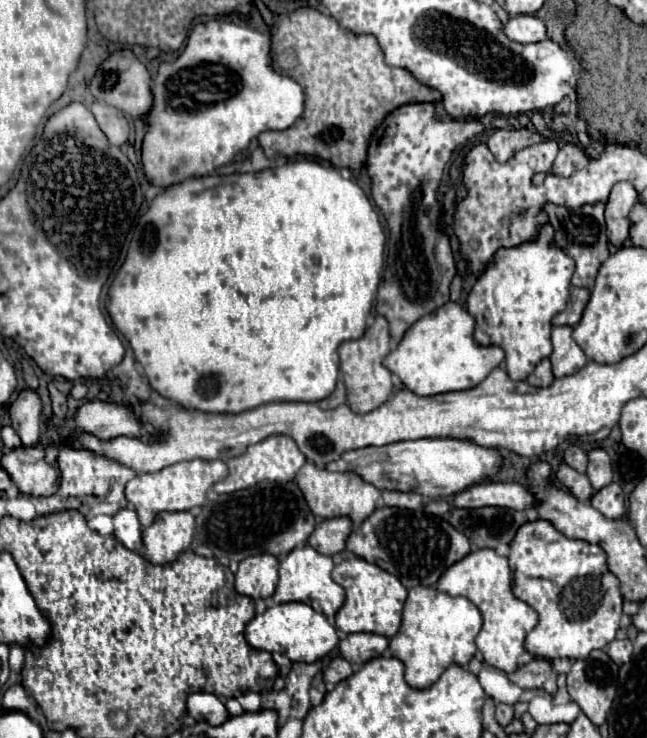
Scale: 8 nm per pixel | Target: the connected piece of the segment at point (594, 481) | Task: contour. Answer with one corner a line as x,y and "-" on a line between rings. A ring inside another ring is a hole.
597,448
589,452
589,466
587,466
587,478
595,490
605,488
613,480
611,472
611,460
605,450

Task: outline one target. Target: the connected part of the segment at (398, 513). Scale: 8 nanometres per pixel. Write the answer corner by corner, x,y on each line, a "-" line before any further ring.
379,508
375,510
351,536
347,538
347,552
377,564
379,568
399,576
403,586
409,590
415,584
435,586
439,576
457,560
471,552
467,536
455,530
449,522
431,516
423,510
401,510
401,508

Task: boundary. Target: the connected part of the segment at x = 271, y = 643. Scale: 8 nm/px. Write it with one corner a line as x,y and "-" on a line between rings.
287,602
273,604
263,614
257,614
245,628
245,640
259,650
285,654
293,662
315,662
325,658
337,644
339,636
333,624
321,614
315,612
309,604
303,602

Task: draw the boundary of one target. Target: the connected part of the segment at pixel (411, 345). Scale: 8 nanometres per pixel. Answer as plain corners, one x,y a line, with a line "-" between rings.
455,302
417,320
399,346
383,360
383,366
401,378
405,388
417,396
435,396
453,390
467,390
483,382
501,364
505,352
499,346
477,346
473,340
475,318

